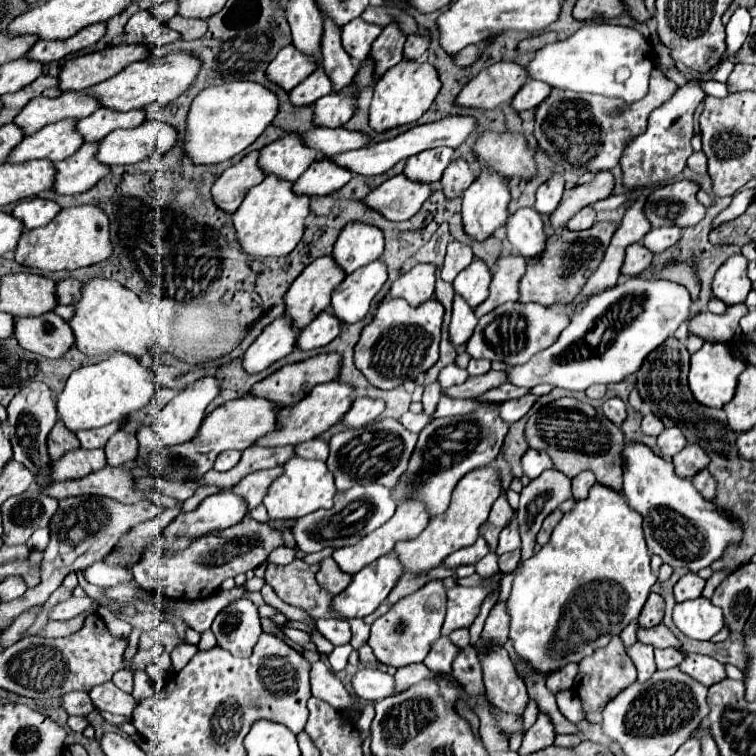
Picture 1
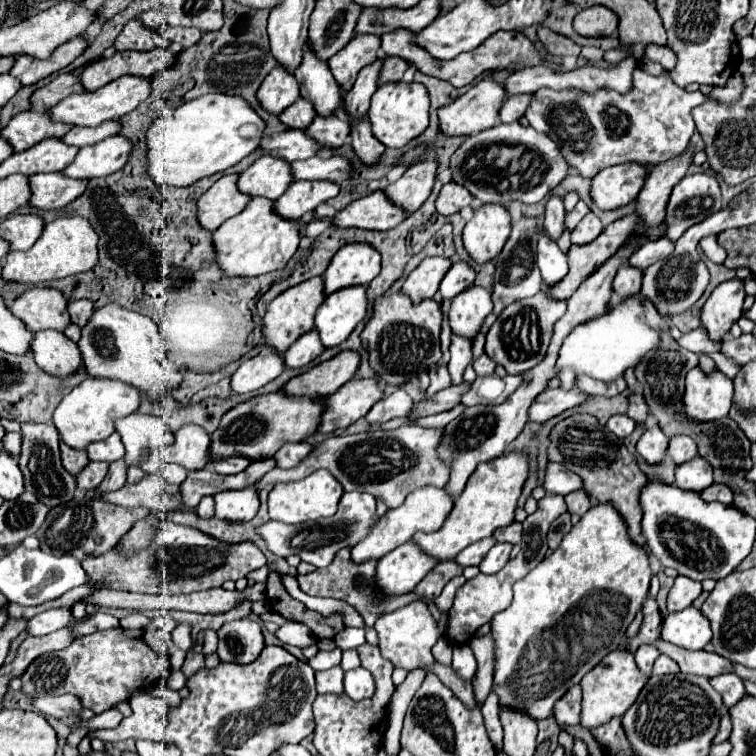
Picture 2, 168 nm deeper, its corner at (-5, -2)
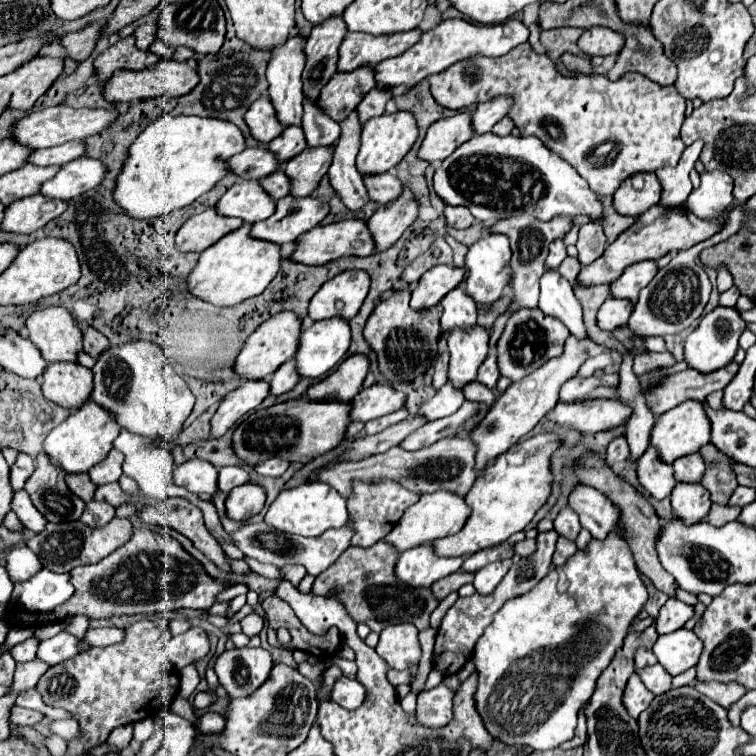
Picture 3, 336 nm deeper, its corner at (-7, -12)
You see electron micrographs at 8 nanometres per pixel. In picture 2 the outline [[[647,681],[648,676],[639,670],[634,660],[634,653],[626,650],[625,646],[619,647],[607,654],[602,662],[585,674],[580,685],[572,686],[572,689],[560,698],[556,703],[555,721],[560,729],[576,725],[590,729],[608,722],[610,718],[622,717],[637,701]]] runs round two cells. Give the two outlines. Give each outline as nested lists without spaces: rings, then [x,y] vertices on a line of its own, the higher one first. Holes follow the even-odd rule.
[[[625,646],[607,654],[607,657],[588,674],[585,674],[580,682],[582,689],[580,725],[590,729],[608,722],[610,718],[622,717],[637,701],[641,689],[645,687],[647,681],[648,676],[639,670],[634,660],[634,653],[626,650]]]
[[[581,685],[572,686],[564,697],[556,703],[556,715],[554,715],[560,729],[568,726],[580,725],[582,711]]]

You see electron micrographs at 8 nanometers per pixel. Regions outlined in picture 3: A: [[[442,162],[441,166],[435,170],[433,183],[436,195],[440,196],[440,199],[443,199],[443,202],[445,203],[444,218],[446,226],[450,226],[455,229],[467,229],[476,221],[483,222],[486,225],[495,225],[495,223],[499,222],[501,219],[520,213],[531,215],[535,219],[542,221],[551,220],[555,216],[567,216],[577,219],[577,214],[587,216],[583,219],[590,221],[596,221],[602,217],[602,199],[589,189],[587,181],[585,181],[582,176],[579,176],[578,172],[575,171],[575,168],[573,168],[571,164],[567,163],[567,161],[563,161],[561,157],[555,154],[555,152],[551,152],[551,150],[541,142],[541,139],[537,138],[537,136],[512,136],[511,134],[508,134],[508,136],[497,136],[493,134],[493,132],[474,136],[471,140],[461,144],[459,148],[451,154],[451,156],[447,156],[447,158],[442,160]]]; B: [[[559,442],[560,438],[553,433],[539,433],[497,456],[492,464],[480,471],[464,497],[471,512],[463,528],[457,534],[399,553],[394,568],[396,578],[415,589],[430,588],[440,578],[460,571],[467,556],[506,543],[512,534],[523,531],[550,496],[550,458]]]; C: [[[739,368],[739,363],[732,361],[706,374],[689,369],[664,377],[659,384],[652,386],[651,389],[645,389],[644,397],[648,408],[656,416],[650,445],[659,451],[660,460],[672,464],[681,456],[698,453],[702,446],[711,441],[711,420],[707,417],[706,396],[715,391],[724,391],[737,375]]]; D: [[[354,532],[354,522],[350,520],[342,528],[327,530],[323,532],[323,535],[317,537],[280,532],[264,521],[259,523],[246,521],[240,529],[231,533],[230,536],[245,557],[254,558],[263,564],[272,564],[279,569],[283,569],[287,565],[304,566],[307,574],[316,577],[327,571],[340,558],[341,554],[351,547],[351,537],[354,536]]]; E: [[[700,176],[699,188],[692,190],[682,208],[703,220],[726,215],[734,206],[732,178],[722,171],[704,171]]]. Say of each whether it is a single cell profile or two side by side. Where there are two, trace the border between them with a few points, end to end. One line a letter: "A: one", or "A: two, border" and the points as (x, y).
A: two, border (445, 205), (449, 203), (451, 205), (459, 204), (465, 206), (476, 220)
B: two, border (432, 543), (432, 549), (439, 556), (458, 556), (462, 559)
C: two, border (704, 401), (698, 398), (686, 399), (656, 417)
D: one
E: one

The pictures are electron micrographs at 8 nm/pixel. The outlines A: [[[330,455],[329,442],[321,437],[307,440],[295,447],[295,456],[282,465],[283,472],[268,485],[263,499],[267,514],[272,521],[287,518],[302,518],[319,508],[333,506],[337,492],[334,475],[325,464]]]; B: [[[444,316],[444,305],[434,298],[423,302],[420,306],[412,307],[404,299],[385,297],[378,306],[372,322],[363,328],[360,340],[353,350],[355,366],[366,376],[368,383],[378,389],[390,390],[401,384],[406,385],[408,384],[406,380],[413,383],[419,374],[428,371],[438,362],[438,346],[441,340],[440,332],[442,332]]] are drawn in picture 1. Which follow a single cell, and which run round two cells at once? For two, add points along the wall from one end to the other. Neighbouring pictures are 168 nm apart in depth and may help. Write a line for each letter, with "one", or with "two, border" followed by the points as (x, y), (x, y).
A: two, border (295, 455), (320, 459), (325, 462)
B: one

